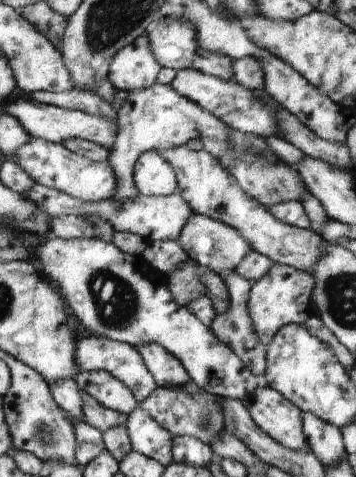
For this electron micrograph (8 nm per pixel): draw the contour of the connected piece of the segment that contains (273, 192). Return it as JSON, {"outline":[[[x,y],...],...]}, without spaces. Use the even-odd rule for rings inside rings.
{"outline":[[[156,82],[148,89],[128,92],[128,98],[115,109],[113,115],[118,126],[118,138],[110,150],[108,161],[116,179],[116,196],[111,198],[118,202],[134,200],[138,196],[133,176],[136,161],[143,152],[184,146],[188,140],[200,140],[202,148],[219,159],[239,188],[246,190],[246,194],[256,198],[268,210],[280,202],[300,201],[304,193],[306,184],[295,167],[280,161],[273,163],[262,155],[242,149],[235,138],[238,132],[195,102],[181,97],[170,85]]]}

